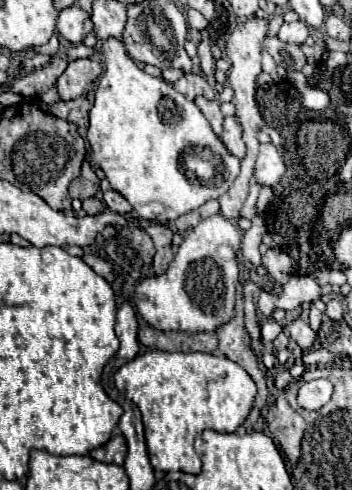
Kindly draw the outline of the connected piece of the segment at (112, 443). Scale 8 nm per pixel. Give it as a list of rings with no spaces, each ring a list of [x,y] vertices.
[[[121,434],[113,436],[113,438],[107,442],[105,450],[107,450],[107,458],[109,458],[111,462],[115,462],[115,464],[119,464],[119,466],[121,466],[121,464],[123,464],[123,460],[125,460],[125,454],[127,454],[125,438],[123,438]]]

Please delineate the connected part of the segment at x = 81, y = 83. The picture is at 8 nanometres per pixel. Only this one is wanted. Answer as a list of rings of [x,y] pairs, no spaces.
[[[83,58],[83,60],[71,60],[67,70],[57,80],[57,90],[61,100],[73,100],[85,92],[91,90],[93,82],[101,76],[103,68],[97,60]]]

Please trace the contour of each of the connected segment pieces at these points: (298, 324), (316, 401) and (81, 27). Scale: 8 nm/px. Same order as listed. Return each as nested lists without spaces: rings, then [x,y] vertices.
[[[295,320],[295,322],[291,322],[291,326],[289,326],[289,334],[290,337],[303,348],[303,350],[313,348],[313,344],[315,344],[315,340],[317,340],[317,334],[313,332],[313,328],[311,328],[307,322],[303,322],[303,320]]]
[[[311,380],[299,388],[297,402],[305,410],[319,410],[323,404],[329,402],[333,394],[333,386],[329,380]]]
[[[79,6],[63,8],[57,16],[57,32],[71,44],[81,44],[83,38],[93,30],[93,22],[85,10]]]

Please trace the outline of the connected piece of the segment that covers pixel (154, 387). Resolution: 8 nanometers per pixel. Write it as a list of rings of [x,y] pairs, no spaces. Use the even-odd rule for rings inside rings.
[[[147,350],[137,358],[129,360],[121,370],[115,374],[117,390],[135,402],[143,414],[145,424],[145,440],[149,450],[149,460],[155,470],[161,472],[187,472],[199,474],[202,468],[200,457],[193,448],[195,436],[203,430],[217,430],[217,432],[235,432],[249,416],[253,408],[253,400],[257,394],[257,386],[253,378],[235,362],[225,356],[203,354],[203,352],[161,352],[161,350]]]

